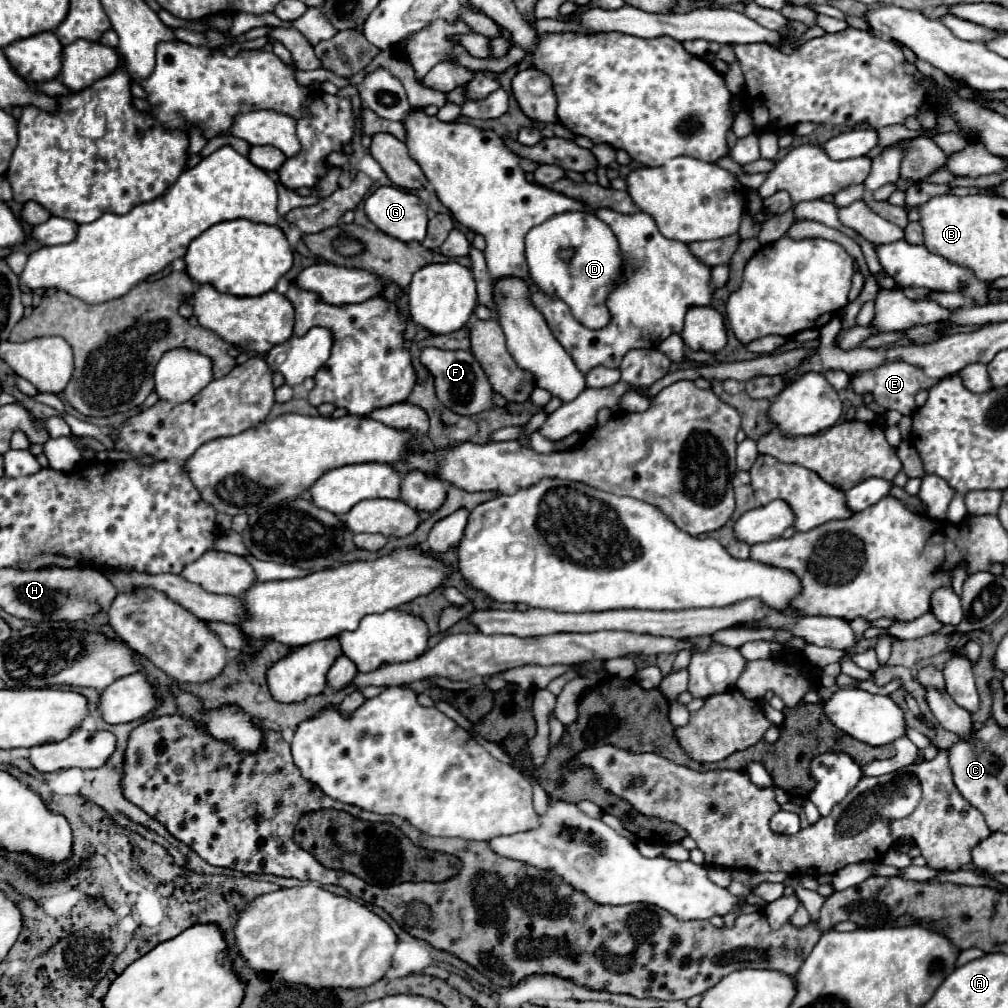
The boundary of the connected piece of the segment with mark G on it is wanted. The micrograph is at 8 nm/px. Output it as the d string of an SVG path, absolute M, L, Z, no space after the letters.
M385 186L365 200L367 218L387 236L401 242L423 242L427 230L427 206L411 192Z

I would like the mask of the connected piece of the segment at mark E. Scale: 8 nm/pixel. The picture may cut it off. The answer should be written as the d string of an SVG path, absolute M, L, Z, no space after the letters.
M889 362L871 372L851 376L851 386L857 394L871 392L879 406L901 414L913 414L915 394L921 388L931 388L935 382L907 362Z

